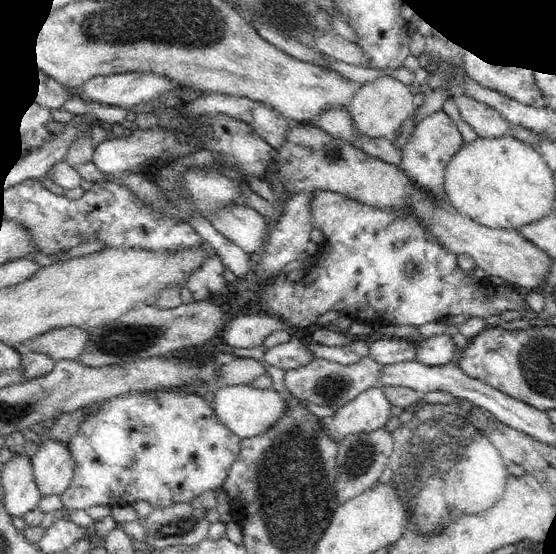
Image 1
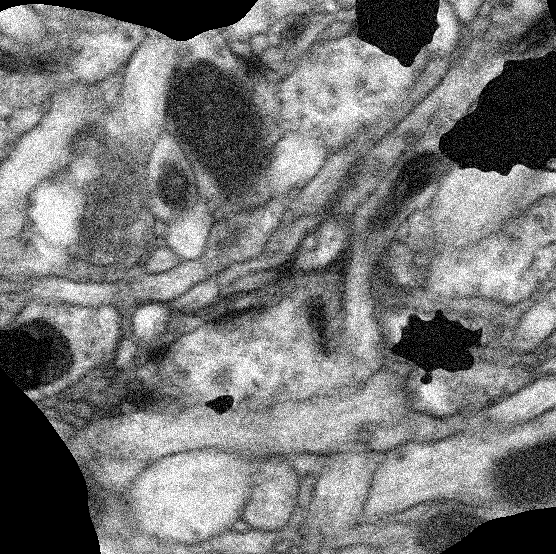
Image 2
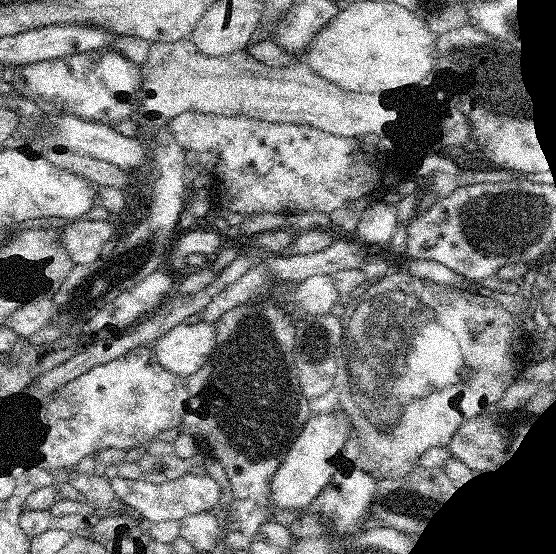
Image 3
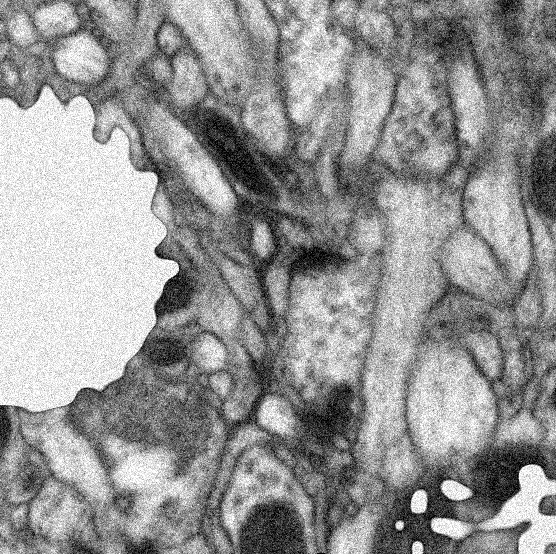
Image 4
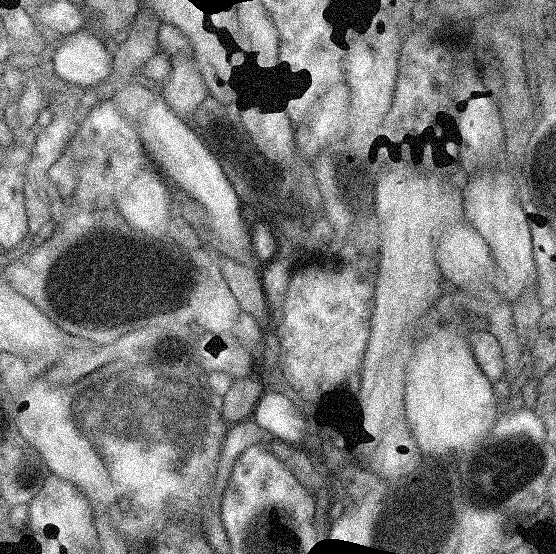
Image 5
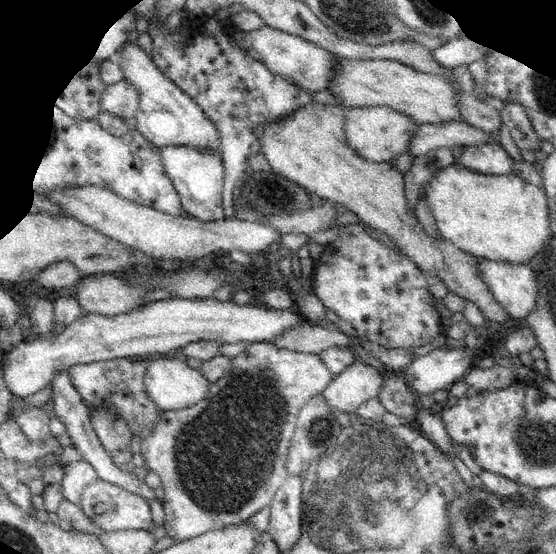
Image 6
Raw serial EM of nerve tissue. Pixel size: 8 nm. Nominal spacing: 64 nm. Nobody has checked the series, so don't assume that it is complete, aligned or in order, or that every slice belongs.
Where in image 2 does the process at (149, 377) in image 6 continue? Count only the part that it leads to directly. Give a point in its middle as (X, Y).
(296, 159)

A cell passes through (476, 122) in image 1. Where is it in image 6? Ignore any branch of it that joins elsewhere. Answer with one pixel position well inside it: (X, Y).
(429, 136)

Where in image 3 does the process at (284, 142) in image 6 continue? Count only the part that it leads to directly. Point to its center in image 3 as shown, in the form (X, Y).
(177, 76)

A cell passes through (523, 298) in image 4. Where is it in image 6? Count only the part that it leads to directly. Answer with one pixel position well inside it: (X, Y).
(478, 113)

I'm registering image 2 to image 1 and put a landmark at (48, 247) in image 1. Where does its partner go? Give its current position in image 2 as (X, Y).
(545, 211)

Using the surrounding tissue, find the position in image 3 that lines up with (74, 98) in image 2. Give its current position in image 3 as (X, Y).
(389, 461)

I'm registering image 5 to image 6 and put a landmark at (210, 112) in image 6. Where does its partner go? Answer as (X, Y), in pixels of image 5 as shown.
(394, 93)

